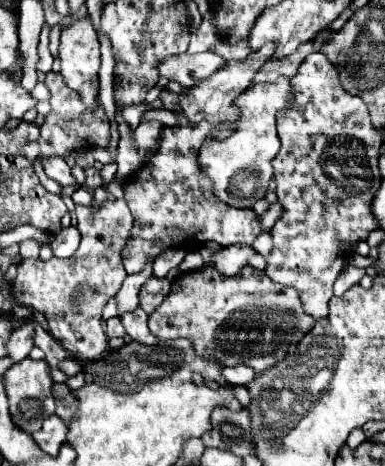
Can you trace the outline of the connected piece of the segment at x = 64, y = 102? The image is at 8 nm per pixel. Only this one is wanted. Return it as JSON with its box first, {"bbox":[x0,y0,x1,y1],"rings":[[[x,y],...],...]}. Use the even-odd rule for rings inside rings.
{"bbox":[39,73,111,153],"rings":[[[47,73],[45,85],[51,93],[51,111],[45,115],[43,125],[39,127],[39,147],[41,153],[71,153],[77,149],[89,149],[89,147],[107,147],[111,139],[111,129],[109,129],[109,119],[101,107],[101,103],[95,105],[95,109],[87,109],[81,101],[79,95],[69,89],[59,73]]]}

